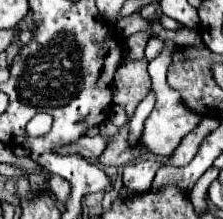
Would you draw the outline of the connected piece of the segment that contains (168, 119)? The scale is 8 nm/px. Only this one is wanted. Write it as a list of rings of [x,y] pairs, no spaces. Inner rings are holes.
[[[165,42],[163,52],[159,54],[159,58],[155,58],[153,62],[149,62],[149,76],[151,76],[151,90],[155,92],[155,106],[153,112],[147,116],[145,120],[145,130],[141,136],[141,144],[145,150],[149,150],[153,156],[163,156],[169,158],[173,154],[173,150],[181,144],[181,140],[185,138],[185,134],[189,134],[191,130],[195,130],[201,124],[201,114],[189,110],[179,92],[175,92],[171,86],[167,86],[167,68],[171,62],[171,54],[173,54],[173,42]]]

